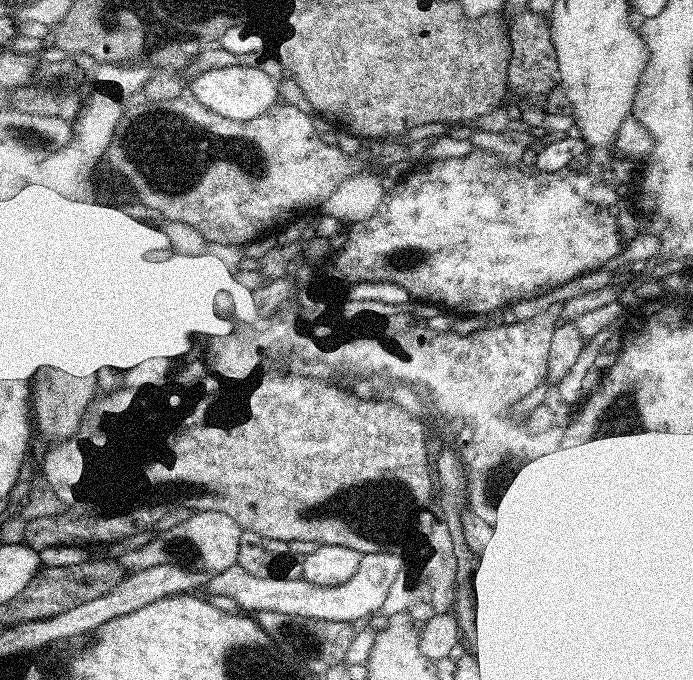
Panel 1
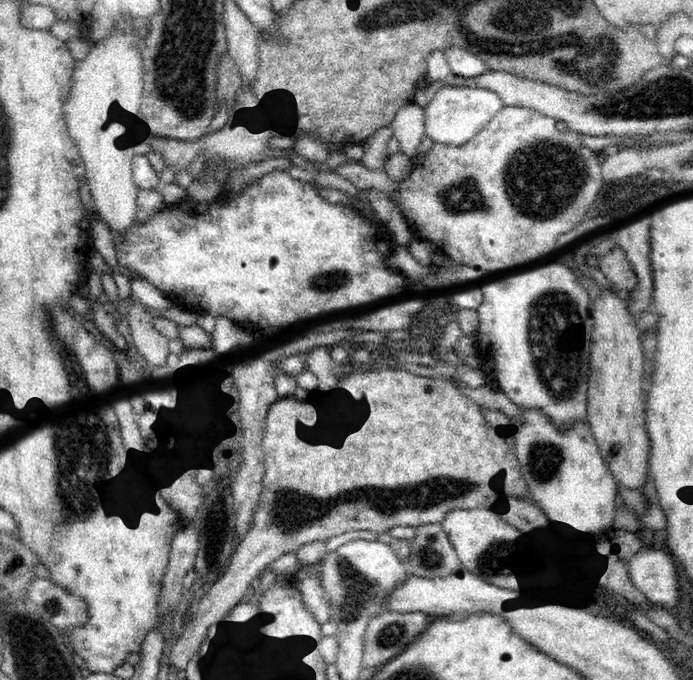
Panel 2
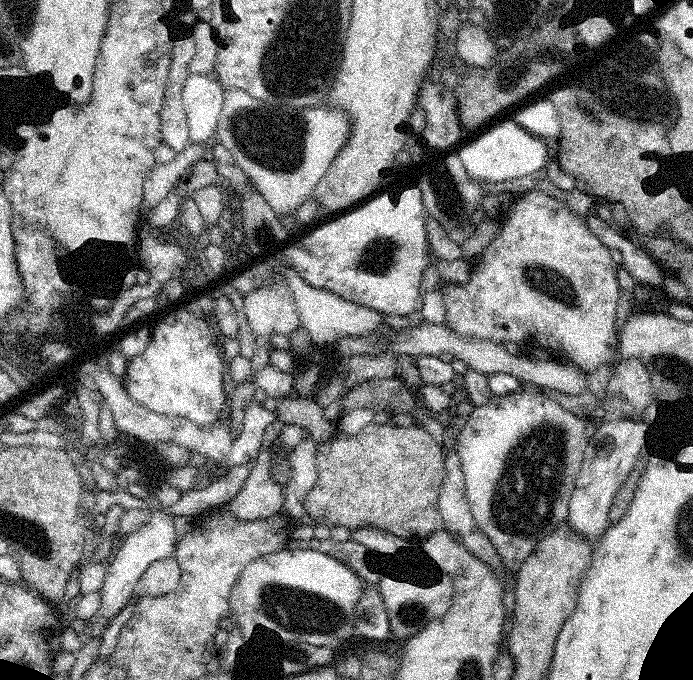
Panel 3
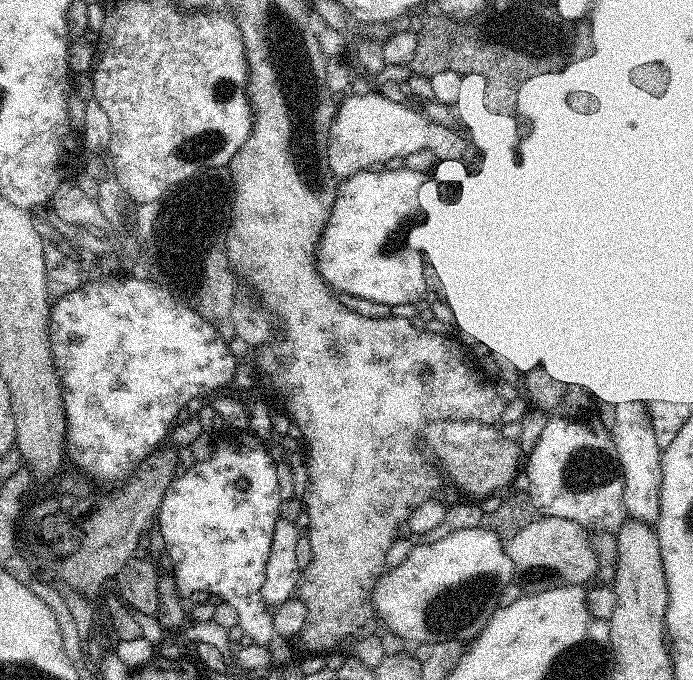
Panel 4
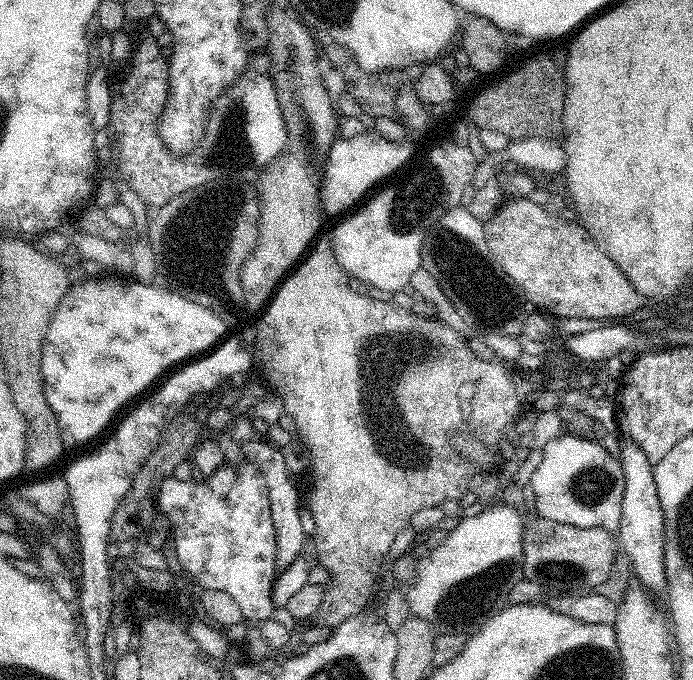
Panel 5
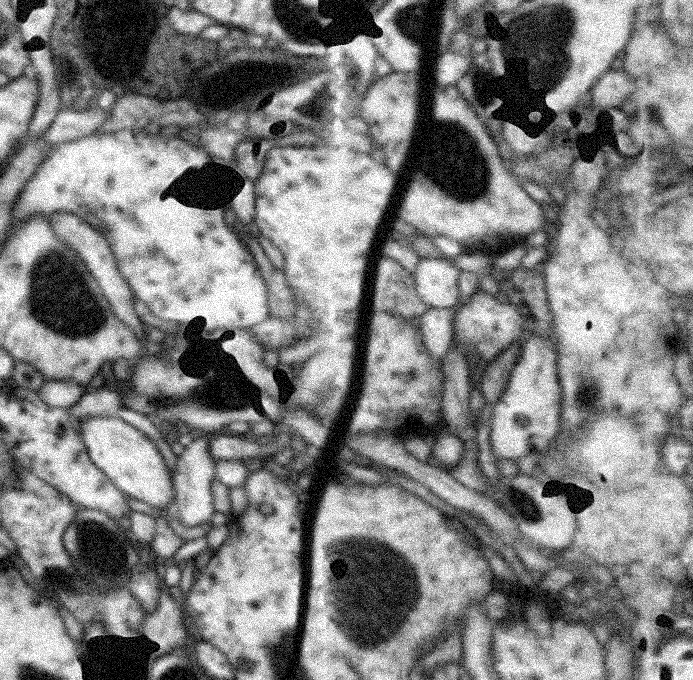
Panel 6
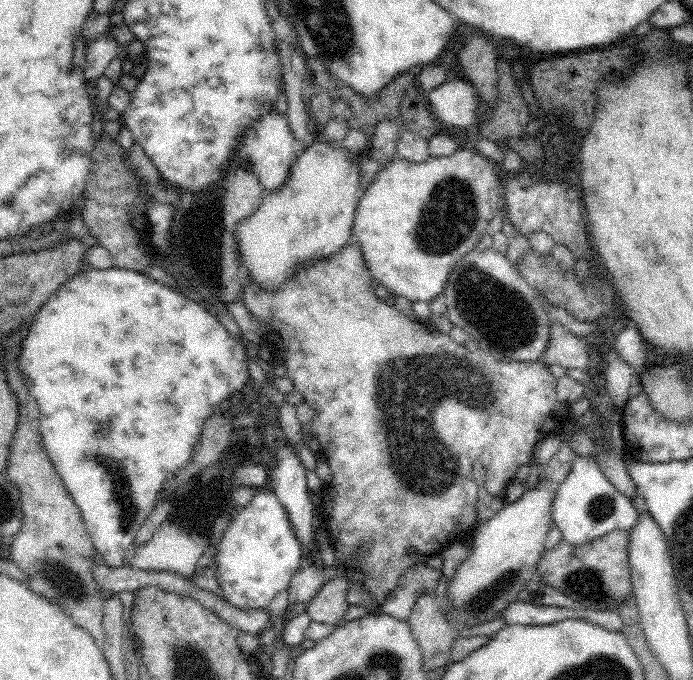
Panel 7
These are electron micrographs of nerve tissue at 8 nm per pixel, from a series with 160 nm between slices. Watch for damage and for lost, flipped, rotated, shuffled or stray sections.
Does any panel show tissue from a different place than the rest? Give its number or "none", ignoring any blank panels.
6

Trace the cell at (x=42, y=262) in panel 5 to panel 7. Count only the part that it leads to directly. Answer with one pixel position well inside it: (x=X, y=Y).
(x=53, y=548)

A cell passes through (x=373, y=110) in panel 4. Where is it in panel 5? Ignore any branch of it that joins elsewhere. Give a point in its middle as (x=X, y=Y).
(x=361, y=170)

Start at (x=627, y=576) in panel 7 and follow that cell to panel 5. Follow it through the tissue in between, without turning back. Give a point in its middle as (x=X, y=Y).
(x=566, y=559)

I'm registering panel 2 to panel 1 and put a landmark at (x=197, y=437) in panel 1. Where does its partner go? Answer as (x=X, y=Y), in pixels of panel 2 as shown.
(x=480, y=426)

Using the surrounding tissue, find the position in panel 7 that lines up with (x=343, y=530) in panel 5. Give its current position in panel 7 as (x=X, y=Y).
(x=350, y=539)

